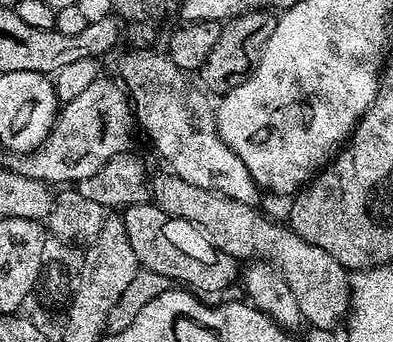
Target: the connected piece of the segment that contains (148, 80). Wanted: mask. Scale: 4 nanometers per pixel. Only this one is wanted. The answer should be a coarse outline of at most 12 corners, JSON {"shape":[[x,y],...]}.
{"shape":[[163,51],[132,52],[119,79],[167,171],[257,203],[213,105]]}

